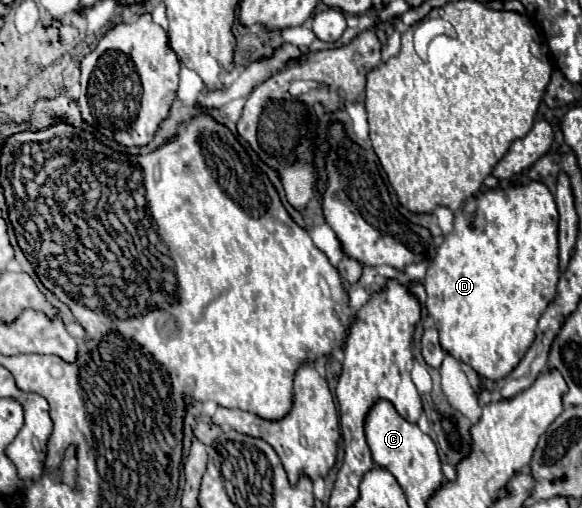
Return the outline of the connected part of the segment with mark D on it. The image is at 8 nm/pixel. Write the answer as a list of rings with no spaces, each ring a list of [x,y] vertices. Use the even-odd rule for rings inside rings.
[[[528,180],[524,184],[508,186],[506,190],[504,188],[492,188],[492,190],[486,190],[482,194],[476,194],[476,196],[468,198],[464,202],[464,206],[456,212],[454,230],[444,236],[444,242],[436,250],[436,256],[430,262],[426,278],[424,278],[424,290],[428,294],[426,308],[428,308],[428,314],[434,318],[436,330],[440,334],[440,346],[448,354],[452,354],[456,360],[470,364],[480,376],[484,376],[488,380],[500,380],[500,378],[508,376],[514,370],[514,366],[520,362],[520,358],[526,354],[530,344],[534,342],[534,332],[536,332],[536,326],[538,326],[538,318],[546,310],[548,302],[554,298],[558,278],[560,278],[560,266],[558,266],[558,208],[556,208],[552,192],[548,190],[548,186],[544,182]]]

